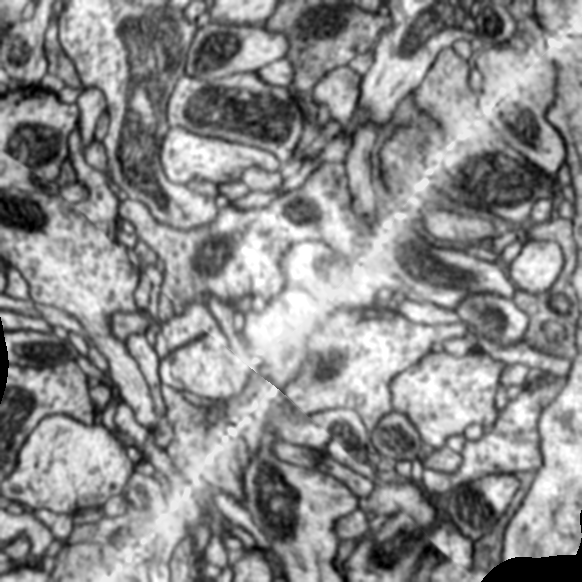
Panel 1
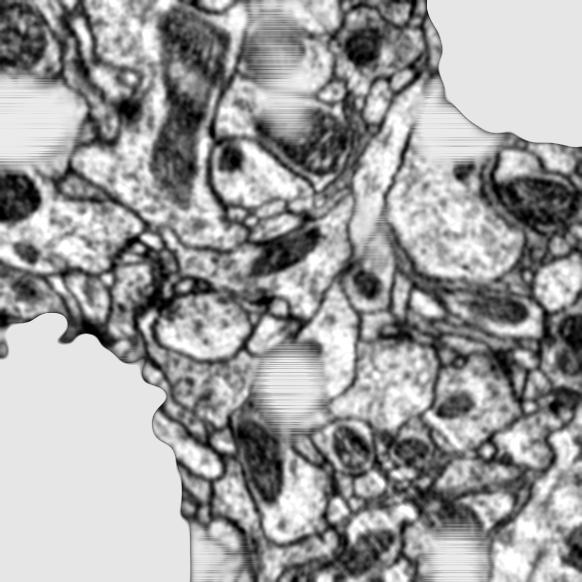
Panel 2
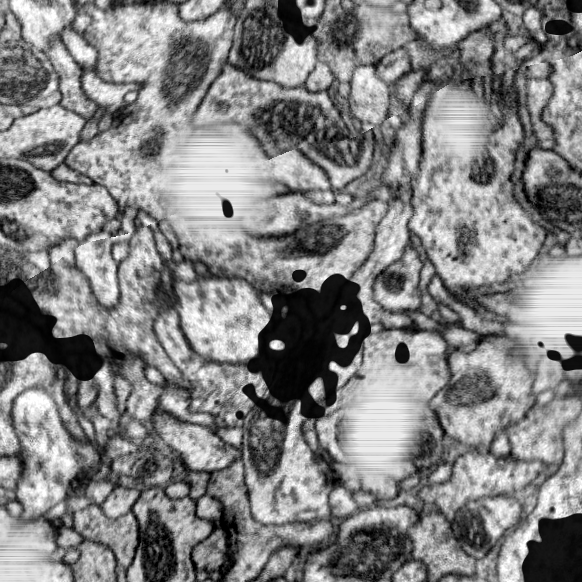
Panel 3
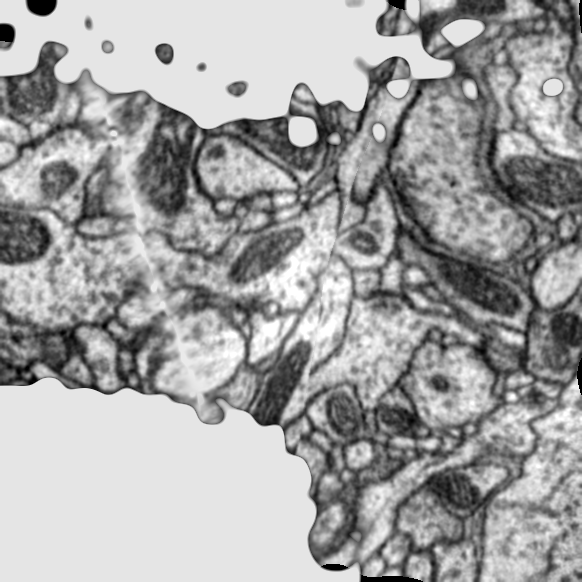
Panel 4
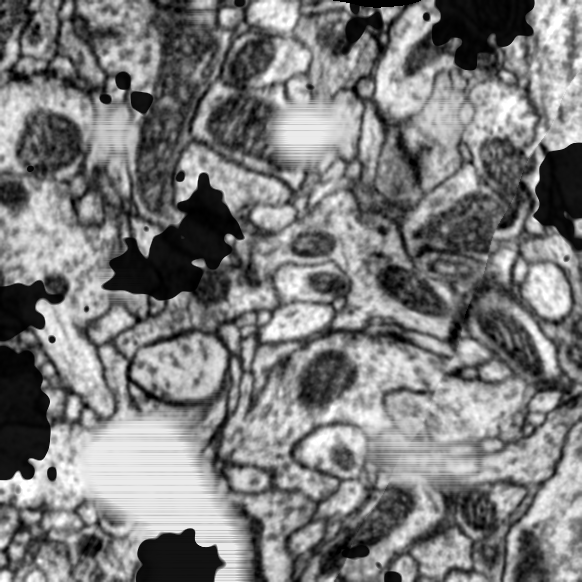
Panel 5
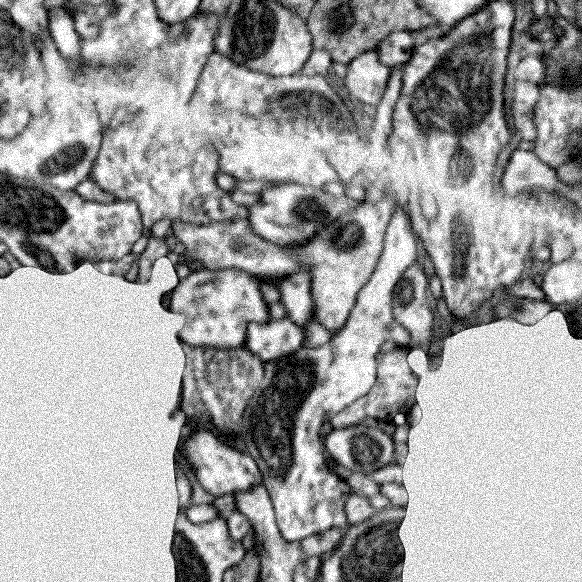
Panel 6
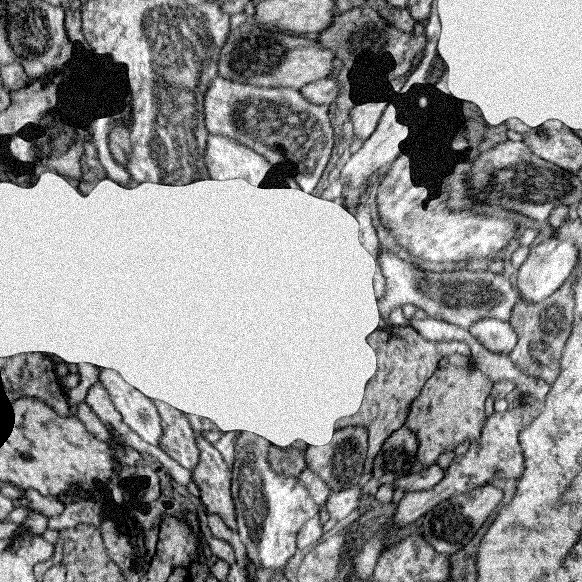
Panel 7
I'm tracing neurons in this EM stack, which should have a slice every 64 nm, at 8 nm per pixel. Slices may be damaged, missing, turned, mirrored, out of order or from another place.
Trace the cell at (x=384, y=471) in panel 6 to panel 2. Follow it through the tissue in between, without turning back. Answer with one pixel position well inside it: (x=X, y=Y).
(x=402, y=473)

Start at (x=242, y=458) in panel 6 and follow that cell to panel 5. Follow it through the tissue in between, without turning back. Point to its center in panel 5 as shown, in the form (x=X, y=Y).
(x=62, y=280)

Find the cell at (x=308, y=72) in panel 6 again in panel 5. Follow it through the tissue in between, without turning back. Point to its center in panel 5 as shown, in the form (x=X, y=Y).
(x=298, y=90)

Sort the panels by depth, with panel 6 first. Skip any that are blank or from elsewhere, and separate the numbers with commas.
6, 3, 2, 4, 7, 1, 5

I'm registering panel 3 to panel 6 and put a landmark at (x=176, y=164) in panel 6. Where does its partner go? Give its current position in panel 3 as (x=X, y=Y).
(x=153, y=163)

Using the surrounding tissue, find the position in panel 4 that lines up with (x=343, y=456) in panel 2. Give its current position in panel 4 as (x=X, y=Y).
(x=337, y=424)

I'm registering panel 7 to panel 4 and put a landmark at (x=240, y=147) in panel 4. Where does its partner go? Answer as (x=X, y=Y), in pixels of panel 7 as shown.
(x=249, y=150)

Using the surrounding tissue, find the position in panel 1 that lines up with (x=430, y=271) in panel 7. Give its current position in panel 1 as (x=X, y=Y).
(x=428, y=252)

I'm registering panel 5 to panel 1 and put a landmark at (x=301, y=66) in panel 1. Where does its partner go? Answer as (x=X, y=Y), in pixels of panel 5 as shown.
(x=323, y=82)

